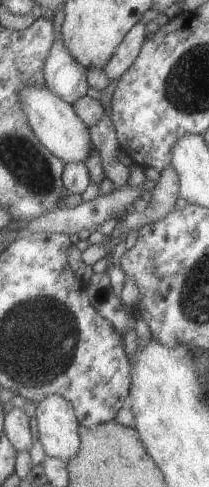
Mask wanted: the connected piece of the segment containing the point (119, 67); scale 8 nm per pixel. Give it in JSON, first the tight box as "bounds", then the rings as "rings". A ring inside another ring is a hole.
{"bounds":[102,21,146,81],"rings":[[[138,21],[122,39],[122,42],[118,44],[118,48],[114,50],[114,54],[108,58],[108,62],[104,64],[102,72],[106,74],[108,81],[119,79],[123,72],[126,72],[130,68],[130,65],[136,60],[136,56],[142,48],[142,42],[146,38],[145,31],[146,24]]]}

